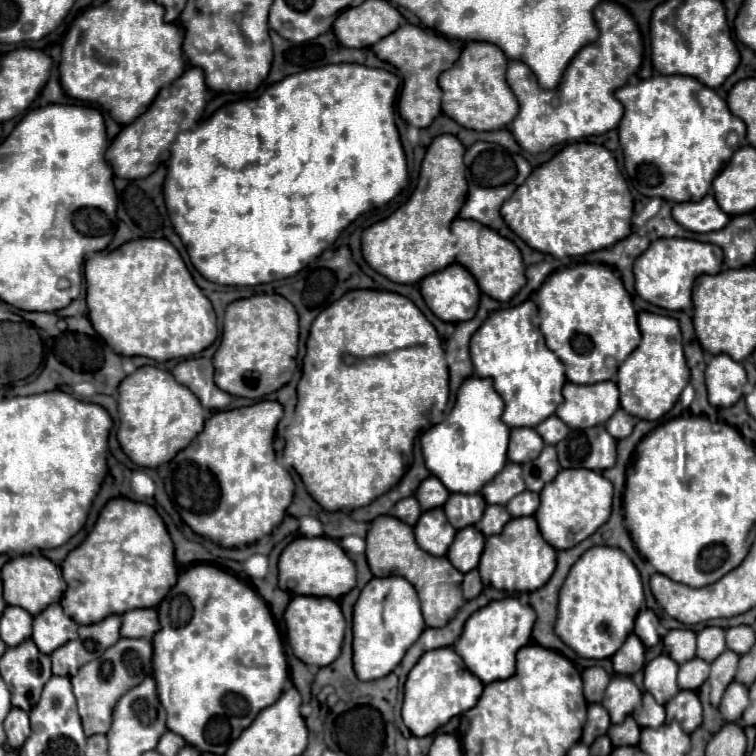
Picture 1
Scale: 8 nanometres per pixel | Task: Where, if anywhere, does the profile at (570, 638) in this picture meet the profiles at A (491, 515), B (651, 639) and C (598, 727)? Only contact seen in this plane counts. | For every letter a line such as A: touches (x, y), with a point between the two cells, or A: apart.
A: apart
B: touches (635, 618)
C: apart

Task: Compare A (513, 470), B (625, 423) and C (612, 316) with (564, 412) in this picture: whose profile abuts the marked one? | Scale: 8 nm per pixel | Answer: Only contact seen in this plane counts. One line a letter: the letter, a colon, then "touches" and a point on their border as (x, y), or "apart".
A: apart
B: touches (611, 414)
C: touches (590, 383)

